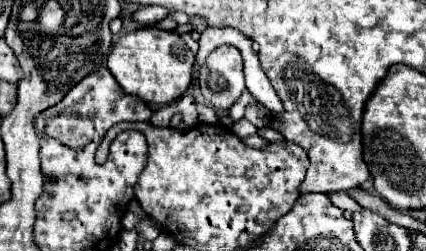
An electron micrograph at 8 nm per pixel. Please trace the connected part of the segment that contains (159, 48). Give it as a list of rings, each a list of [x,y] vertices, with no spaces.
[[[139,28],[115,38],[107,56],[107,68],[127,94],[139,96],[141,100],[153,104],[171,104],[181,98],[191,82],[193,58],[193,52],[185,46],[179,34],[159,28]]]

